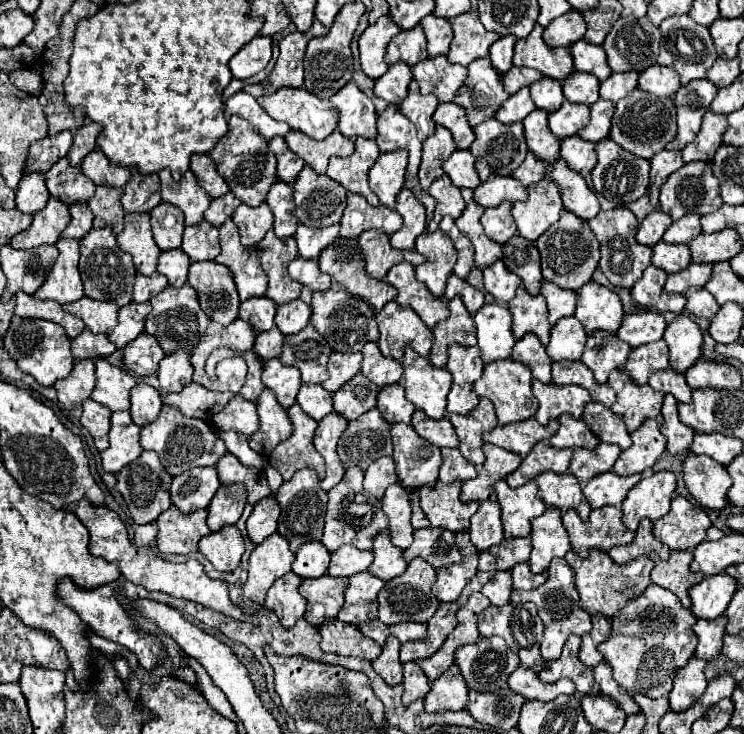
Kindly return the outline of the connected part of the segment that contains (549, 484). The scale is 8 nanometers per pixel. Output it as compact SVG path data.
M546 471L546 473L540 473L536 477L536 481L540 487L540 497L544 499L544 503L548 507L556 507L562 511L576 509L582 521L590 515L592 507L586 501L582 487L580 487L578 479L574 479L574 475Z

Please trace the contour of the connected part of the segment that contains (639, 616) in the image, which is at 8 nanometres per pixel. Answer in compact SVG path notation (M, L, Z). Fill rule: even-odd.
M650 585L648 591L612 617L612 635L598 645L598 651L604 655L604 661L612 665L614 681L620 687L626 687L630 695L642 693L654 699L666 697L676 671L694 655L694 647L698 643L692 633L694 623L694 613L682 607L670 591Z

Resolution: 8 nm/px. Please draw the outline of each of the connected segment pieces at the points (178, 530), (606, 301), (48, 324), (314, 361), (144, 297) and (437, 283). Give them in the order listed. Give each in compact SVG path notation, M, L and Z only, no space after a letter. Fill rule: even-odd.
M176 505L164 511L158 517L158 539L156 545L162 553L194 553L198 551L198 541L210 535L210 527L206 525L206 509L184 515Z
M588 281L582 289L578 289L576 317L588 335L594 329L616 333L624 319L622 301L612 289L602 287L596 281Z
M14 317L4 337L4 349L12 355L12 359L16 359L18 367L24 373L32 375L40 385L46 387L52 387L58 379L68 377L74 367L74 357L70 353L70 339L64 327L58 327L58 323L52 321Z
M306 325L300 333L286 335L280 361L298 367L304 383L324 383L328 379L330 353L328 341L312 325Z
M158 271L152 275L138 275L134 283L134 301L146 303L150 301L158 291L162 291L168 285L168 279L160 275Z
M442 231L422 233L416 239L416 251L426 257L426 263L416 267L416 277L436 295L444 295L446 279L456 263L456 249L450 237Z

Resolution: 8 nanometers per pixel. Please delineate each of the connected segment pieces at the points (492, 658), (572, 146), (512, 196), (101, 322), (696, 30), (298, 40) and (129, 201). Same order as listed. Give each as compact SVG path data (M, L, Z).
M480 637L472 645L462 645L454 653L468 689L496 691L506 687L508 675L520 665L518 655L510 651L502 637Z
M578 135L566 137L562 139L562 147L560 147L560 157L568 163L570 169L574 171L592 171L594 163L596 163L596 145L584 141Z
M490 175L488 181L474 189L474 201L482 207L496 207L502 201L526 199L526 187L512 175Z
M82 297L74 303L64 305L64 311L78 315L86 327L94 333L108 333L116 325L116 315L118 315L118 305L110 301L94 301L90 297Z
M674 15L674 17L668 17L666 21L662 21L660 33L662 33L662 43L660 43L658 63L674 67L682 77L682 85L686 85L694 79L706 79L708 67L712 67L712 63L718 57L708 27L698 25L690 15Z
M314 19L312 27L306 33L290 33L280 41L280 57L276 61L274 71L260 83L260 85L246 85L244 91L254 95L254 97L262 97L262 95L272 95L276 93L280 87L302 87L304 83L304 51L310 39L314 37L322 37L326 35L328 29Z
M132 169L130 181L124 185L122 205L124 211L150 211L160 203L160 179L158 173L142 175L138 169Z

